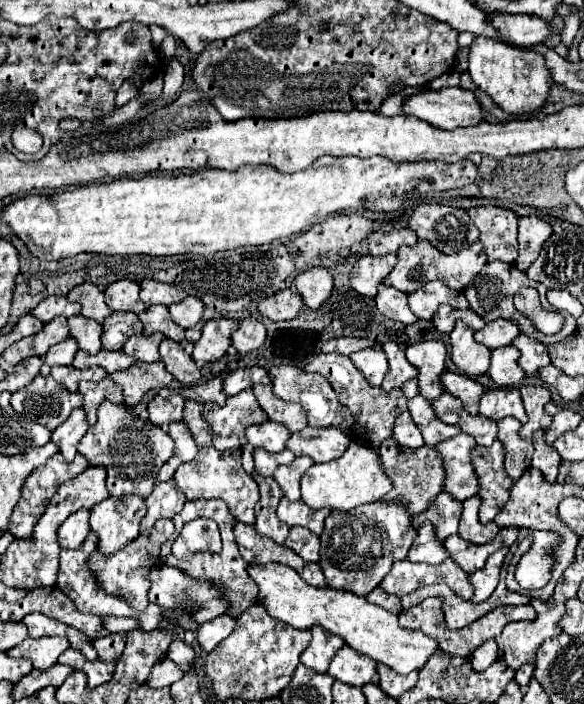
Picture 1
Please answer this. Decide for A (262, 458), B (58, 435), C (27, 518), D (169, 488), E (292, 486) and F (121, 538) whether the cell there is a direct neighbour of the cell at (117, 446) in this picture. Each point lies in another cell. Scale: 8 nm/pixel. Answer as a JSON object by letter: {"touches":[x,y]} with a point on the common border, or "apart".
{"A":"apart","B":{"touches":[81,438]},"C":{"touches":[84,457]},"D":{"touches":[151,491]},"E":"apart","F":{"touches":[128,494]}}

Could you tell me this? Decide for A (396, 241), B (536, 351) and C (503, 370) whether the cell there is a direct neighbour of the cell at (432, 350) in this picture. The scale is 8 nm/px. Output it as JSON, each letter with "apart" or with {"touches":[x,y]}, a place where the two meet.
{"A":"apart","B":"apart","C":"apart"}

